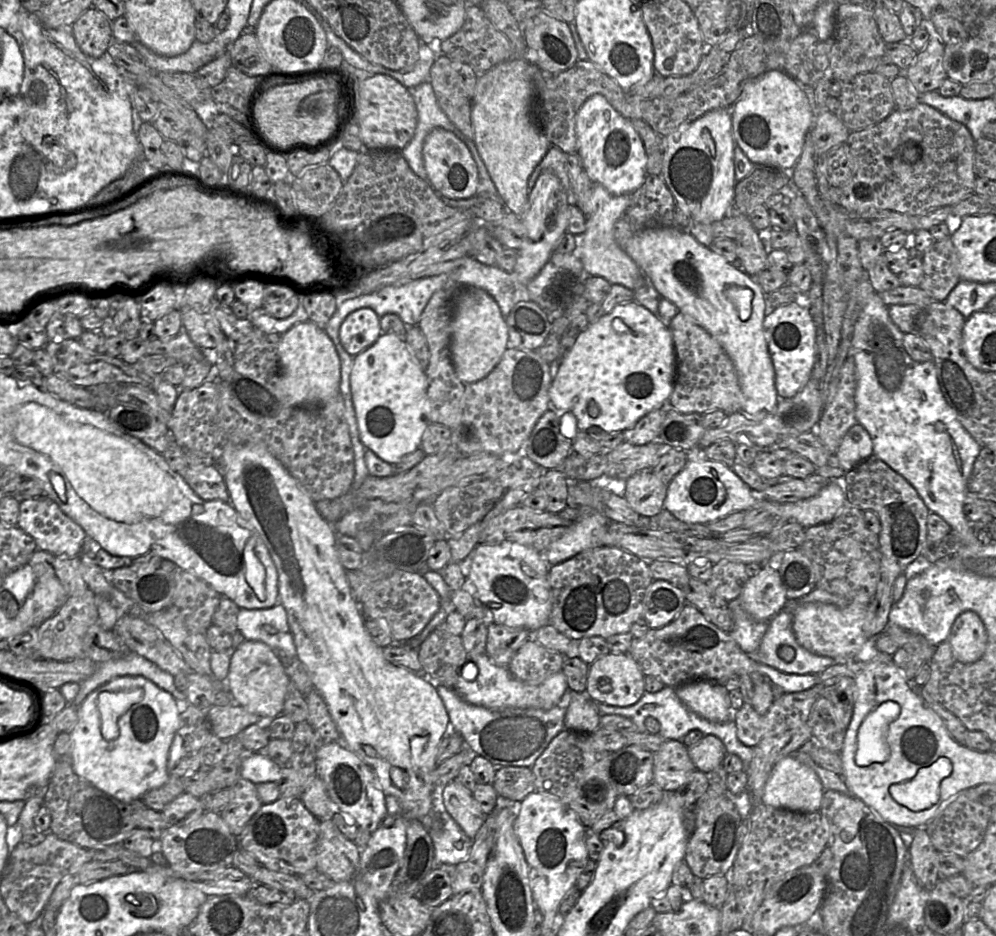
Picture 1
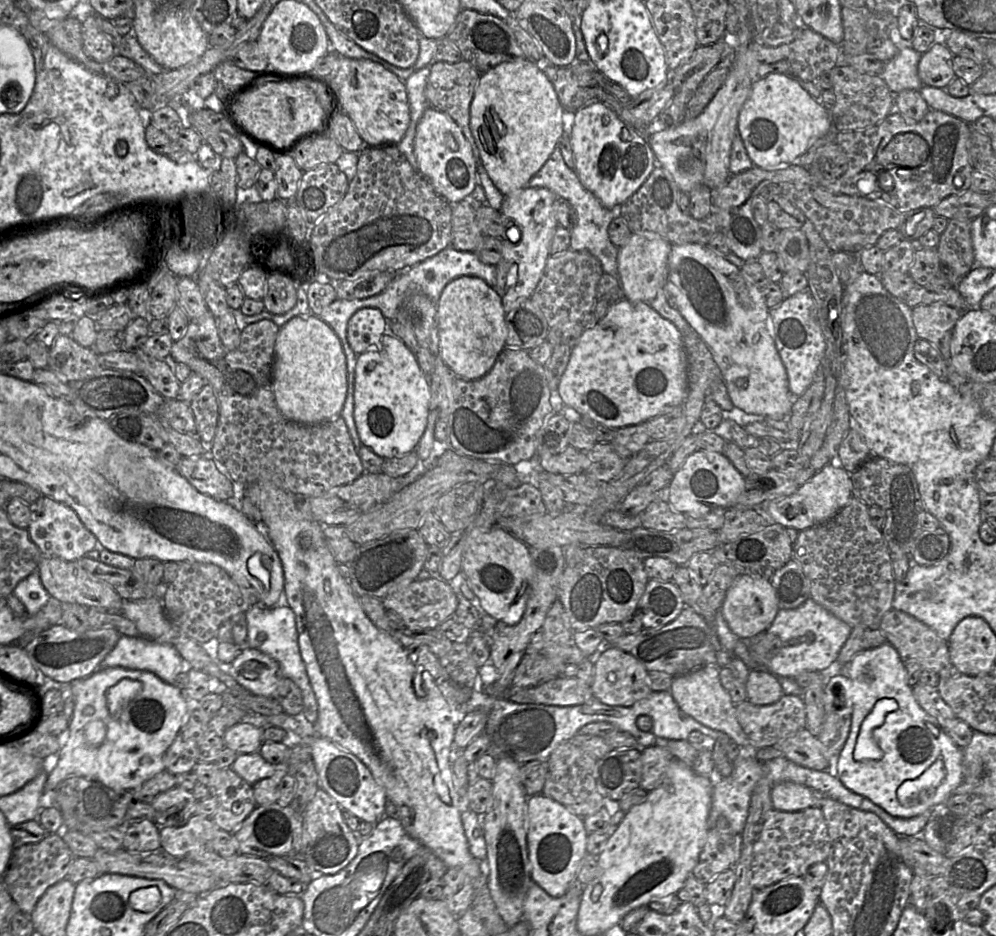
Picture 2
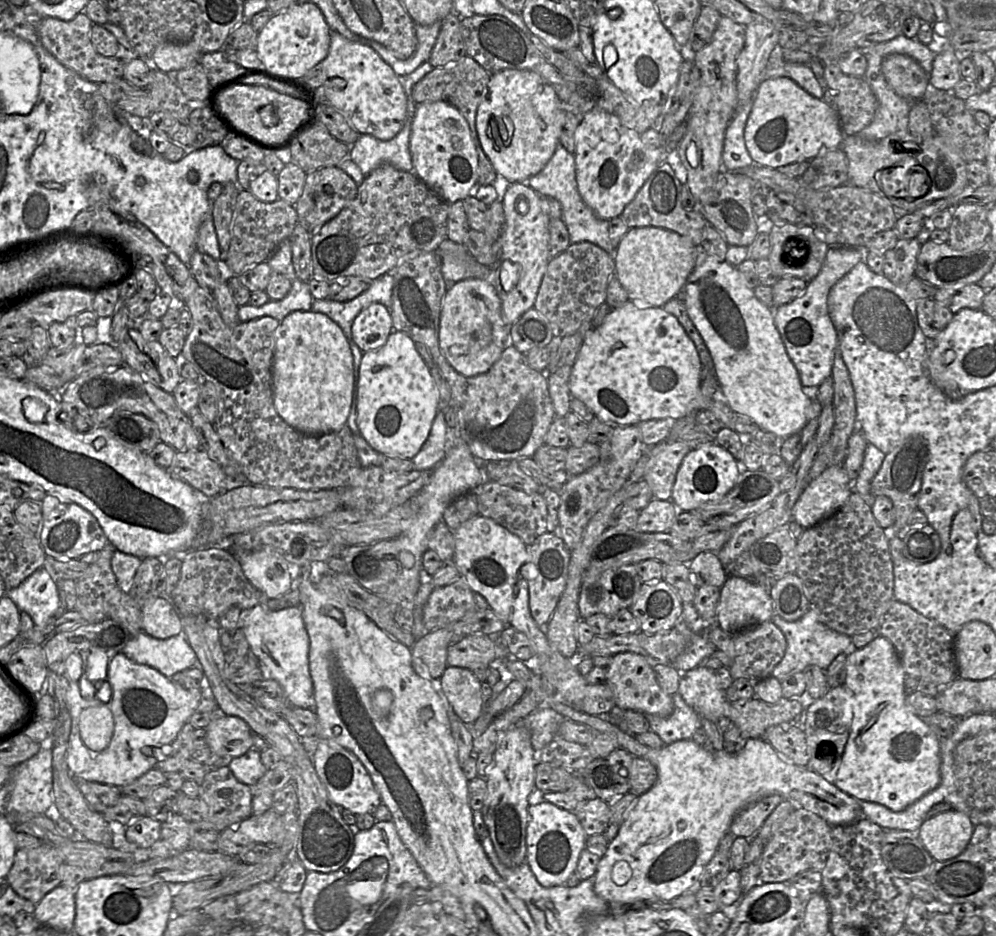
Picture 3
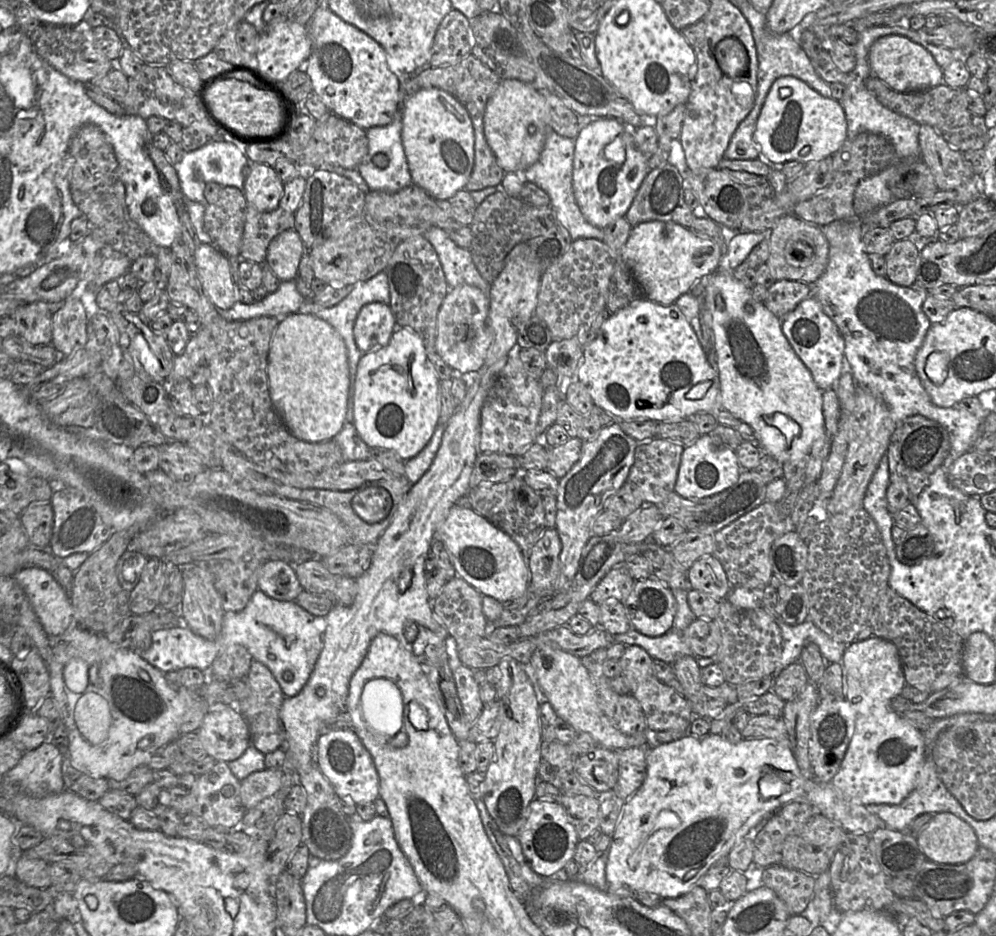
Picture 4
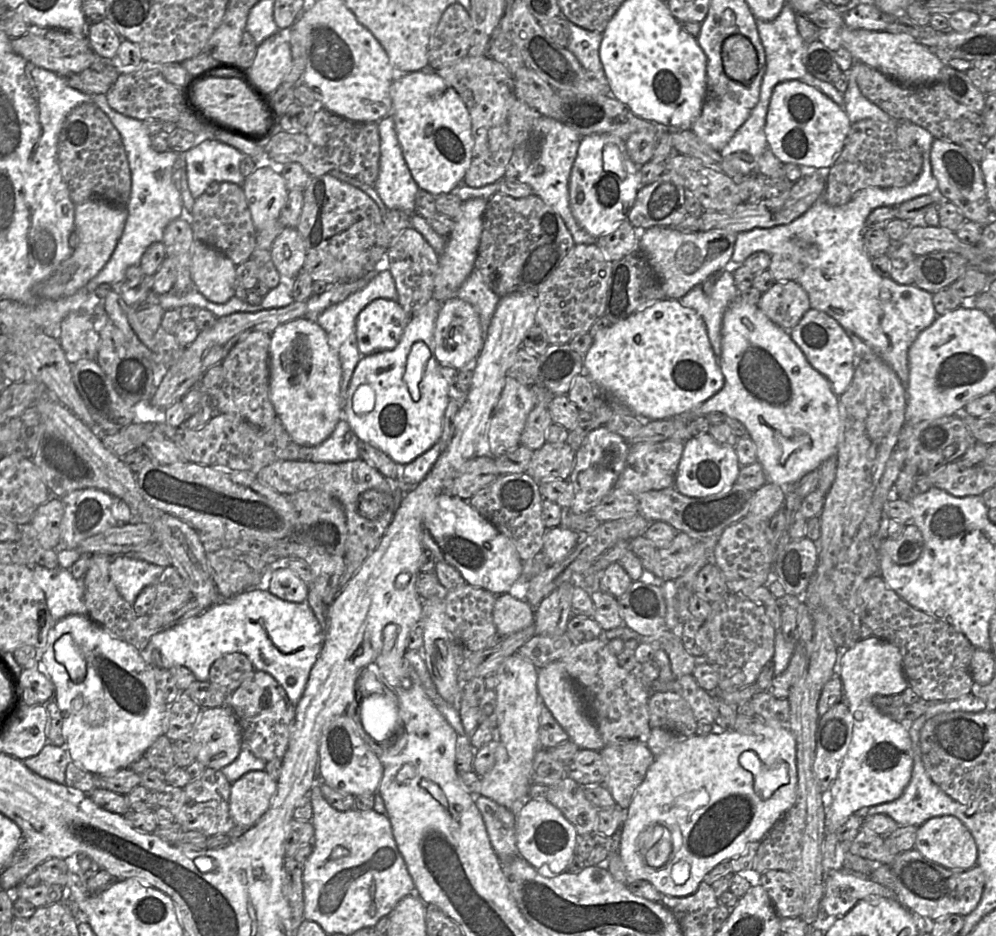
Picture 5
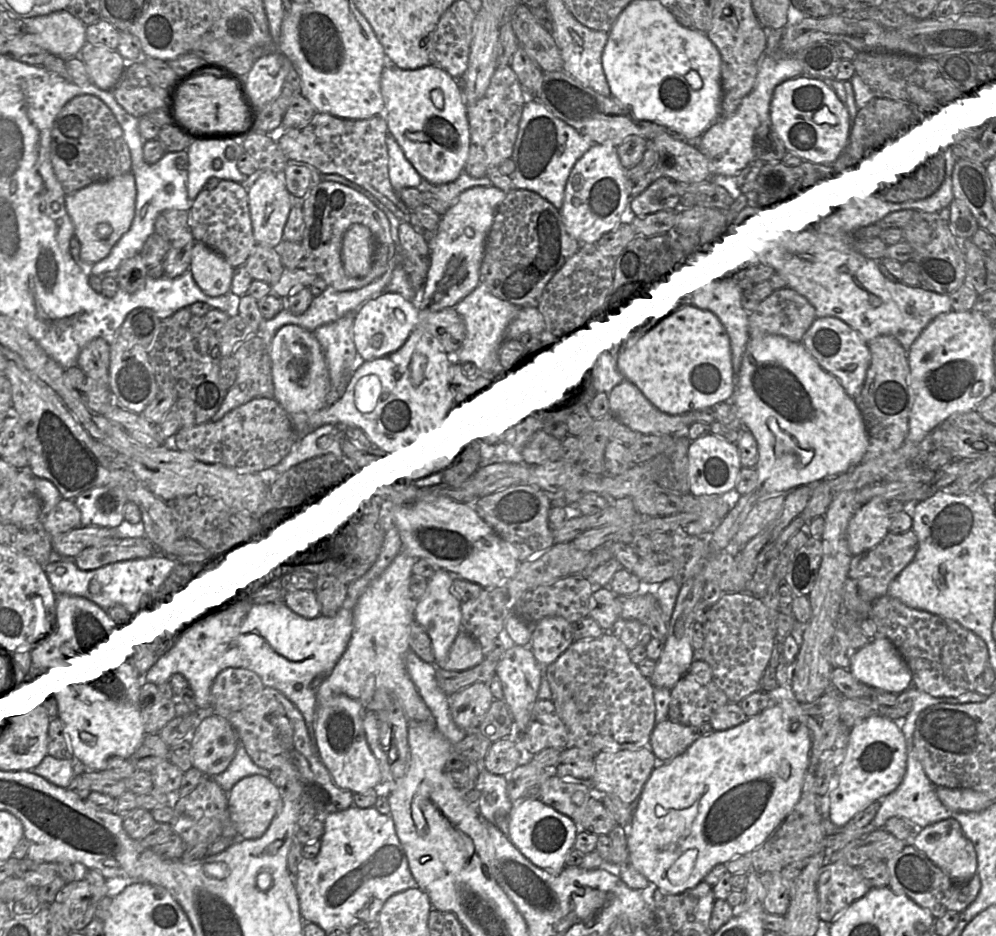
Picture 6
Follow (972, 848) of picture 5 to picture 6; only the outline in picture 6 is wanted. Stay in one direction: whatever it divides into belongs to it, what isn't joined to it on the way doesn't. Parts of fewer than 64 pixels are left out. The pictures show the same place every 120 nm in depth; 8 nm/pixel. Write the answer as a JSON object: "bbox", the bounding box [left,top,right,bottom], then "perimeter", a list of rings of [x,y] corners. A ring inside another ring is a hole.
{"bbox":[906,818,977,883],"perimeter":[[[947,818],[923,828],[917,828],[911,840],[906,842],[925,853],[955,883],[964,883],[977,873],[977,854],[974,845],[954,818]]]}

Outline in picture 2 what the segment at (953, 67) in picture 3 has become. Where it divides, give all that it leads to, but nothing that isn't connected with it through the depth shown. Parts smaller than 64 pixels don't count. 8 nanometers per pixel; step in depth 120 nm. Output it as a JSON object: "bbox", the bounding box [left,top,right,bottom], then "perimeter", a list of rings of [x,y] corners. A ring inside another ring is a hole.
{"bbox":[918,43,956,88],"perimeter":[[[933,43],[924,52],[918,64],[918,76],[925,86],[946,88],[956,77],[953,71],[954,55],[945,44]]]}

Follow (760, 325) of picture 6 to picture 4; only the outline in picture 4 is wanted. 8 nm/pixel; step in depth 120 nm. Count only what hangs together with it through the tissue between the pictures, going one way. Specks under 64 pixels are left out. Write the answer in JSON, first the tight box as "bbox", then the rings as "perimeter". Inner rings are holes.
{"bbox":[764,280,812,319],"perimeter":[[[776,280],[767,291],[764,306],[782,319],[812,293],[812,286],[801,281]]]}

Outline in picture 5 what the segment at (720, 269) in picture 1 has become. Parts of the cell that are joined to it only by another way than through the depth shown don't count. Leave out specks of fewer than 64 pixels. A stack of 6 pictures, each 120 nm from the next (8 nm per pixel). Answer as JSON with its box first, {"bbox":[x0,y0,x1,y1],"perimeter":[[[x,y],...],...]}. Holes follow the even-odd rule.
{"bbox":[699,295,842,487],"perimeter":[[[738,295],[723,316],[721,349],[720,368],[724,385],[699,407],[704,413],[717,411],[737,418],[748,428],[767,482],[793,487],[802,476],[819,468],[828,457],[837,456],[842,435],[838,396],[832,392],[828,380],[812,367],[788,332],[773,323],[757,305],[747,303]]]}

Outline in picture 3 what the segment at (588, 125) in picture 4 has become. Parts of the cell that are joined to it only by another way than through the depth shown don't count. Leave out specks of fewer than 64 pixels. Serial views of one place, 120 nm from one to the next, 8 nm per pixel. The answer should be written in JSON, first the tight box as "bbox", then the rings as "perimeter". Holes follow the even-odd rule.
{"bbox":[575,109,665,220],"perimeter":[[[593,109],[581,118],[575,131],[575,172],[583,201],[605,220],[621,216],[652,172],[664,163],[665,144],[651,148],[640,139],[640,134],[626,127],[613,113]]]}

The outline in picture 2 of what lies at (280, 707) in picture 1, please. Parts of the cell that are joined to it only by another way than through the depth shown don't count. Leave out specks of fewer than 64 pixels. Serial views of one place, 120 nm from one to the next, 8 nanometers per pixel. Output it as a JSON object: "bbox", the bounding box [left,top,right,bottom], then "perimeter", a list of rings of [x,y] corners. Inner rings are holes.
{"bbox":[223,647,284,697],"perimeter":[[[251,647],[240,648],[233,662],[230,665],[223,666],[237,683],[256,696],[271,697],[279,681],[284,678],[277,661],[260,650]]]}

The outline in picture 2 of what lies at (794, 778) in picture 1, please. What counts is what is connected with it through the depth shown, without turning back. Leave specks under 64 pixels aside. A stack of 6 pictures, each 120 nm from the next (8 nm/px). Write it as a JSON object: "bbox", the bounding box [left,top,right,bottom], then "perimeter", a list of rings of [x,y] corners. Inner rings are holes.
{"bbox":[771,782,818,812],"perimeter":[[[780,782],[771,789],[773,808],[779,811],[795,812],[818,807],[818,792],[794,782]]]}

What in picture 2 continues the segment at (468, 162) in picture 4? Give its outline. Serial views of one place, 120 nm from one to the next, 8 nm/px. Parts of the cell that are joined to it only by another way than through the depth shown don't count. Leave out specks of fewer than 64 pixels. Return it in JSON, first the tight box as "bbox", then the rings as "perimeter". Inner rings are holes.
{"bbox":[414,107,477,204],"perimeter":[[[427,107],[416,128],[414,154],[419,173],[433,186],[435,192],[450,204],[469,199],[475,189],[477,162],[461,128],[446,113]]]}

